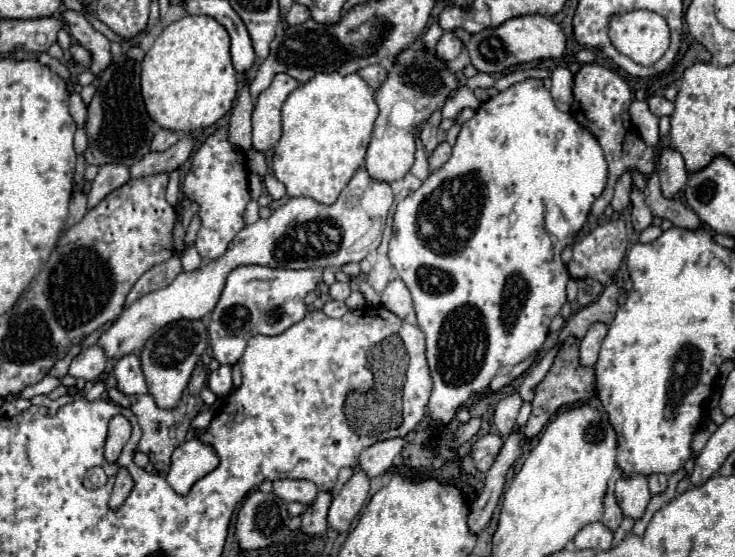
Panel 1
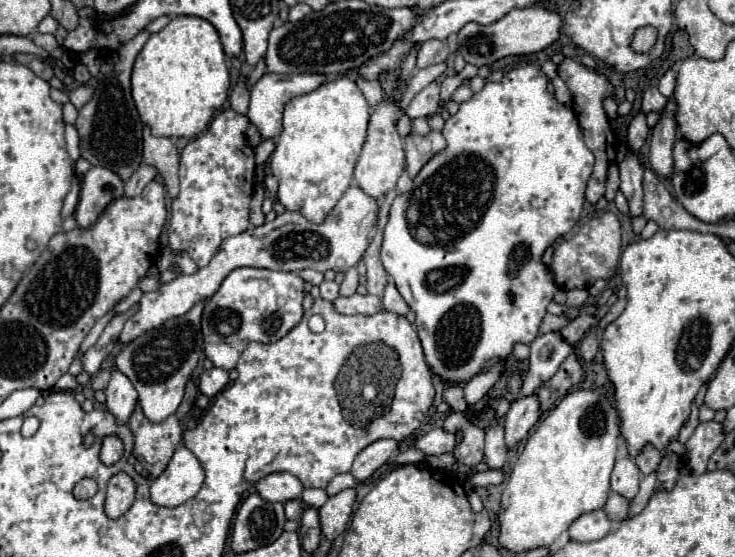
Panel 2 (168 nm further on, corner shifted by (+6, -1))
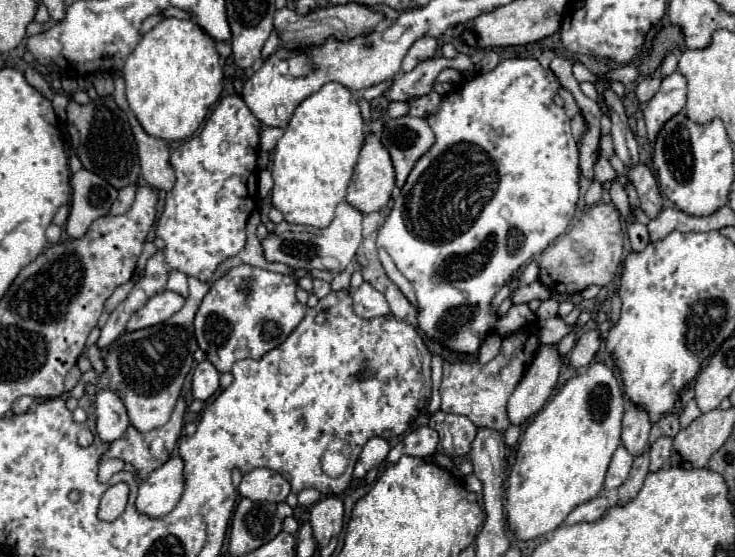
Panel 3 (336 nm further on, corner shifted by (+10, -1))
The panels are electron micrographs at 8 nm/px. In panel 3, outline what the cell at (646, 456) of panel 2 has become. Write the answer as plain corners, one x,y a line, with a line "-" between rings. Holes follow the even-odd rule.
630,406
622,420
622,446
632,456
642,456
642,452
648,446
648,434
650,434
650,420
644,410
636,410

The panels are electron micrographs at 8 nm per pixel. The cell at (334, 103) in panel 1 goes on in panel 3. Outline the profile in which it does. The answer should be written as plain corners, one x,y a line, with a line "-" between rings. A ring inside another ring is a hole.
338,82
324,84
316,94
308,96
298,104
288,122
284,136
278,140
272,154
272,206
284,214
284,220
290,224
304,224
314,228
326,228
334,218
336,204
346,200
346,188
352,178
358,152
364,144
364,120
360,114
358,102
354,102
348,88

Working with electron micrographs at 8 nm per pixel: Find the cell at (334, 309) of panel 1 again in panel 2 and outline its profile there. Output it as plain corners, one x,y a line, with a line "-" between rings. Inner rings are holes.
354,294
348,298
338,298
334,302
336,310
342,314
378,314
382,312
382,300
374,294

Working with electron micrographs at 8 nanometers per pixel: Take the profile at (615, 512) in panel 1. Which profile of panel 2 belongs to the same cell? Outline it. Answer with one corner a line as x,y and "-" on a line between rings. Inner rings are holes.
612,492
612,494
608,496
608,502
606,502
606,506
604,506
606,514
610,516
610,520
612,520
614,524
622,522
622,520
628,516
628,508
630,508
630,500
624,498
624,496
620,496
620,494
616,494
616,492

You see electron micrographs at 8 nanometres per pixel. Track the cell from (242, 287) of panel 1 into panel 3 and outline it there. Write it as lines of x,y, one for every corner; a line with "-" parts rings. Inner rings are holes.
246,264
228,270
218,282
214,282
196,312
194,330
198,346
218,372
230,372
232,364
242,358
258,360
288,338
308,310
298,304
294,292
294,278

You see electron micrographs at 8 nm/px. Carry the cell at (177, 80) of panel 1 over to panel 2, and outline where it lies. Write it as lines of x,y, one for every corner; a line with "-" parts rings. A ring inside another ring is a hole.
176,16
166,28
152,34
140,54
136,56
132,68
132,98
140,120
150,126
154,136
176,136
176,138
194,138
204,132
214,118
214,114
222,108
230,90
230,74
226,68
226,54
220,44
220,36
216,28
196,16

